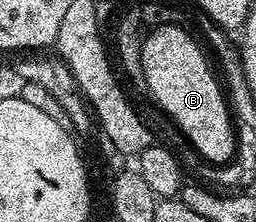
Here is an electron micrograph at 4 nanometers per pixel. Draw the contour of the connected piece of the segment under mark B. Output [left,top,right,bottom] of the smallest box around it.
[141,25,236,163]

